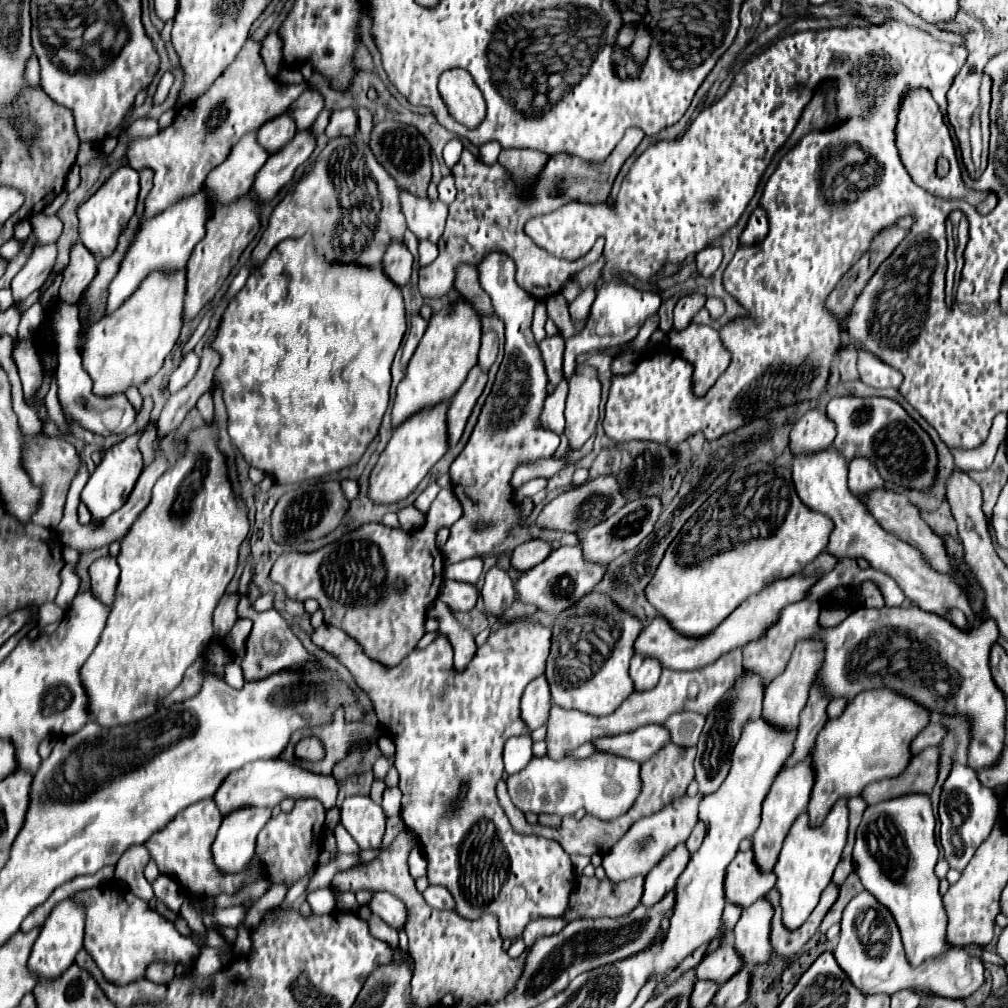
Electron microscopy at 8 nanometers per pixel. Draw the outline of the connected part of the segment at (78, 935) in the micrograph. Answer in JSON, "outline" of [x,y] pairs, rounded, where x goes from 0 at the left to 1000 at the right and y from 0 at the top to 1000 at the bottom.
{"outline":[[[72,892],[57,896],[45,914],[45,920],[41,920],[41,928],[33,938],[29,961],[33,961],[41,971],[57,971],[64,961],[68,961],[68,957],[72,957],[76,943],[82,939],[82,930],[84,930],[84,900],[74,896]]]}

